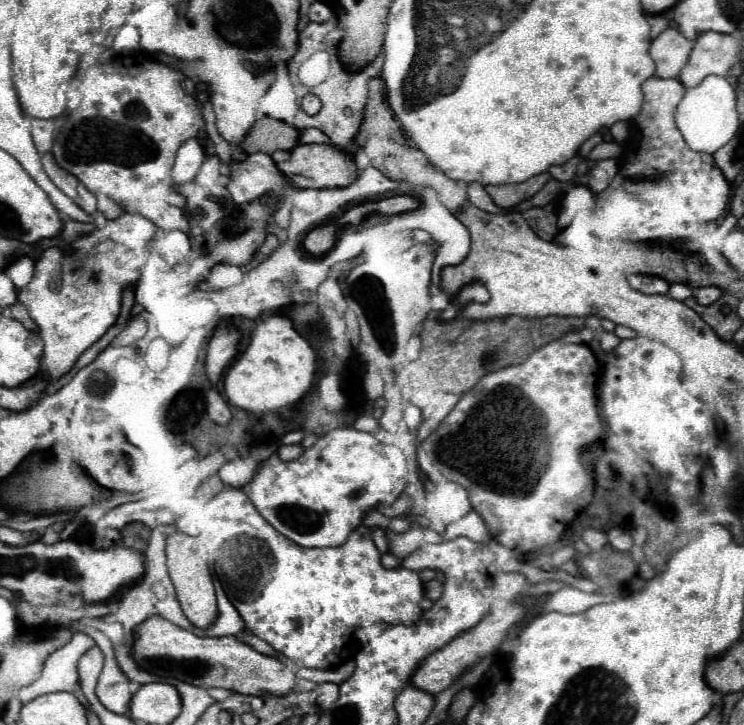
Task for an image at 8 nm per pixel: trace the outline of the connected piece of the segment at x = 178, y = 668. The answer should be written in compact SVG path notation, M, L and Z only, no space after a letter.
M149 617L135 627L133 637L133 661L139 669L161 679L175 677L197 687L223 687L243 695L271 693L283 697L295 691L295 675L285 667L279 657L261 655L233 635L197 637L163 617Z

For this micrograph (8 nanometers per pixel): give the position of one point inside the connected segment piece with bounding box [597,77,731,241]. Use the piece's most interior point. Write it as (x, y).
(668, 192)

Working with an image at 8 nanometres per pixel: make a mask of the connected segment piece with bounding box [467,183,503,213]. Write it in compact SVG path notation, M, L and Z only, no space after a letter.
M469 183L469 189L467 189L467 195L471 199L471 203L475 203L475 207L479 207L481 211L487 211L487 213L501 213L503 209L499 209L491 197L485 193L483 185L481 183Z

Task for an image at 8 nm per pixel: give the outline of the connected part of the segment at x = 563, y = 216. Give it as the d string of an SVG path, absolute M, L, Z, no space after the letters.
M571 187L565 197L563 197L563 205L561 205L561 211L559 211L559 231L567 229L573 221L573 217L583 211L583 205L595 205L595 195L587 189L587 187Z

